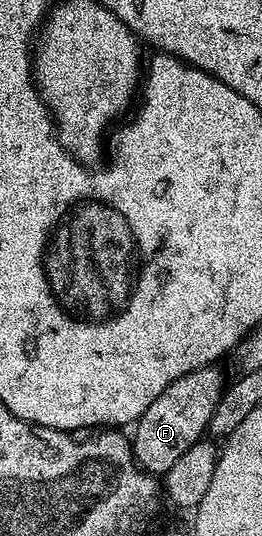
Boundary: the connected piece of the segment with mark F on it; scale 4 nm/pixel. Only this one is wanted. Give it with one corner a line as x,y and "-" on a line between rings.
217,364
205,365
194,373
176,379
176,383
169,385
160,399
156,399
156,403
152,403
148,411
144,411
144,415
132,429
134,459
140,469
151,475
165,475
172,463
176,463
176,459
180,459
180,455
188,451
188,447
203,440
209,420
212,419
224,390
222,373
218,368

